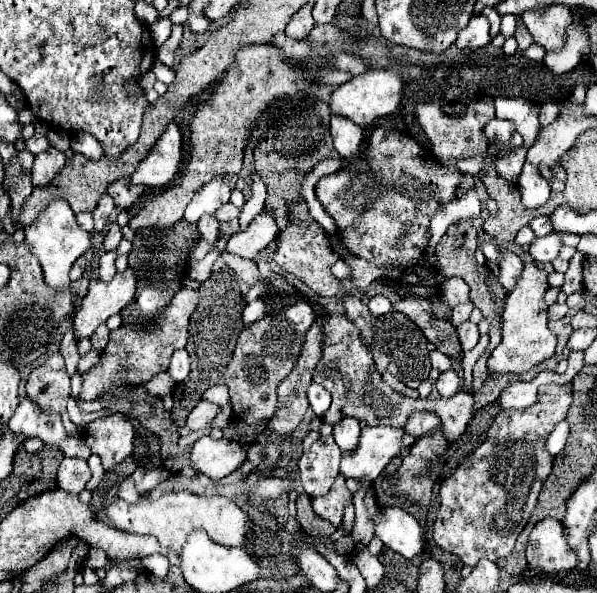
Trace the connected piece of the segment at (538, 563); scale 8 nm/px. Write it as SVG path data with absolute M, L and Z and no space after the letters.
M544 518L532 528L526 558L530 568L544 574L556 574L578 566L576 552L566 544L564 524L554 518Z

